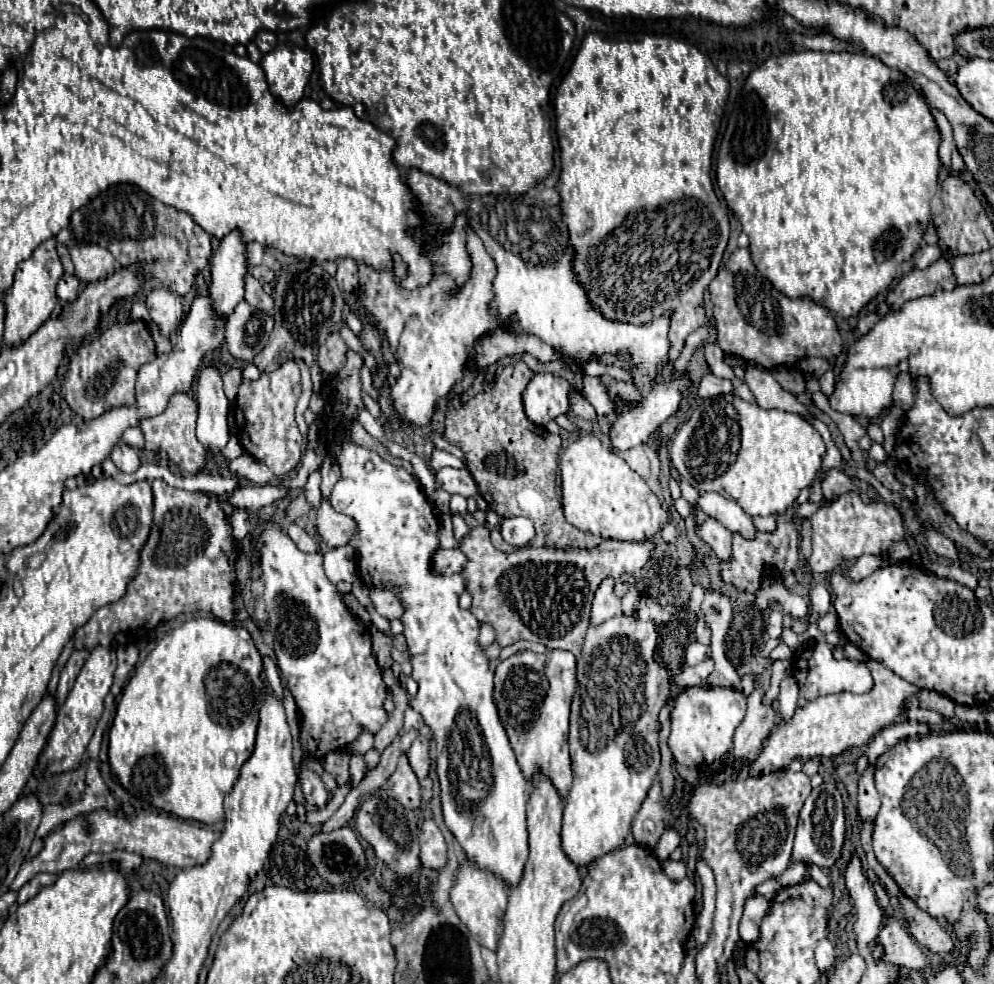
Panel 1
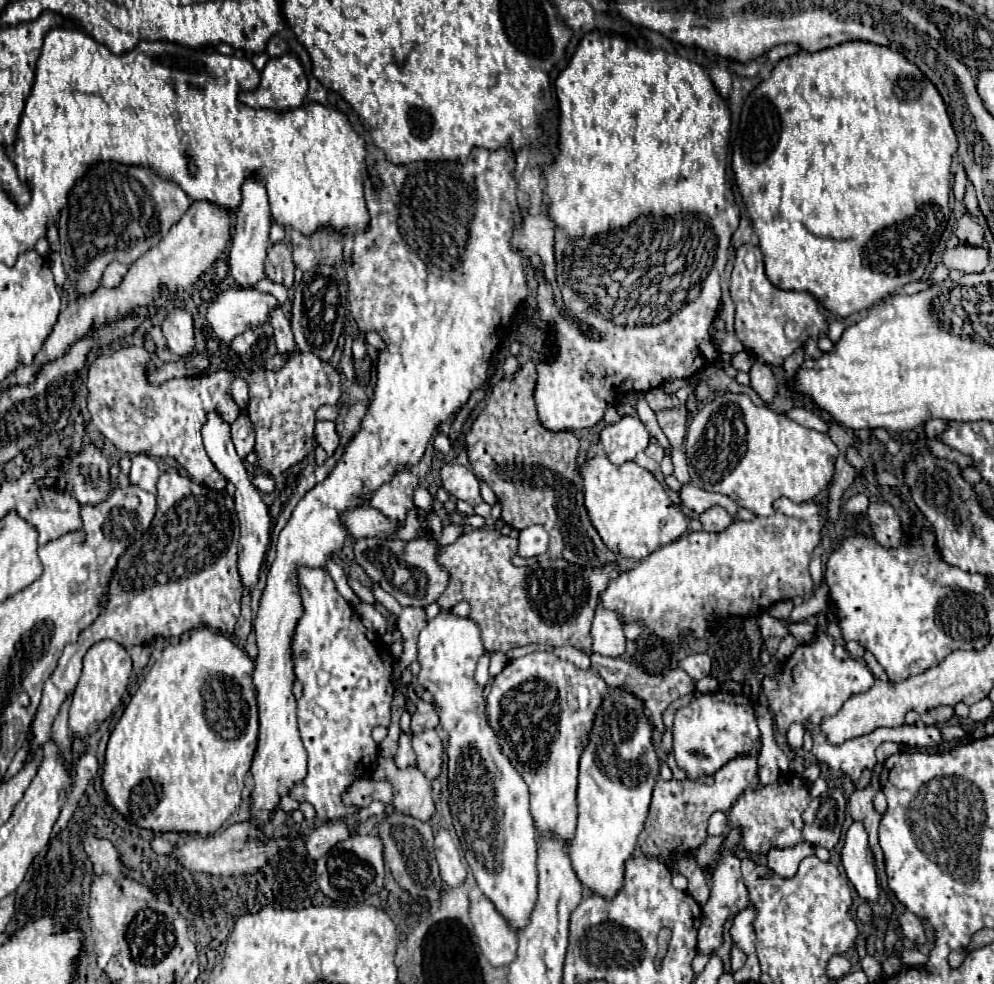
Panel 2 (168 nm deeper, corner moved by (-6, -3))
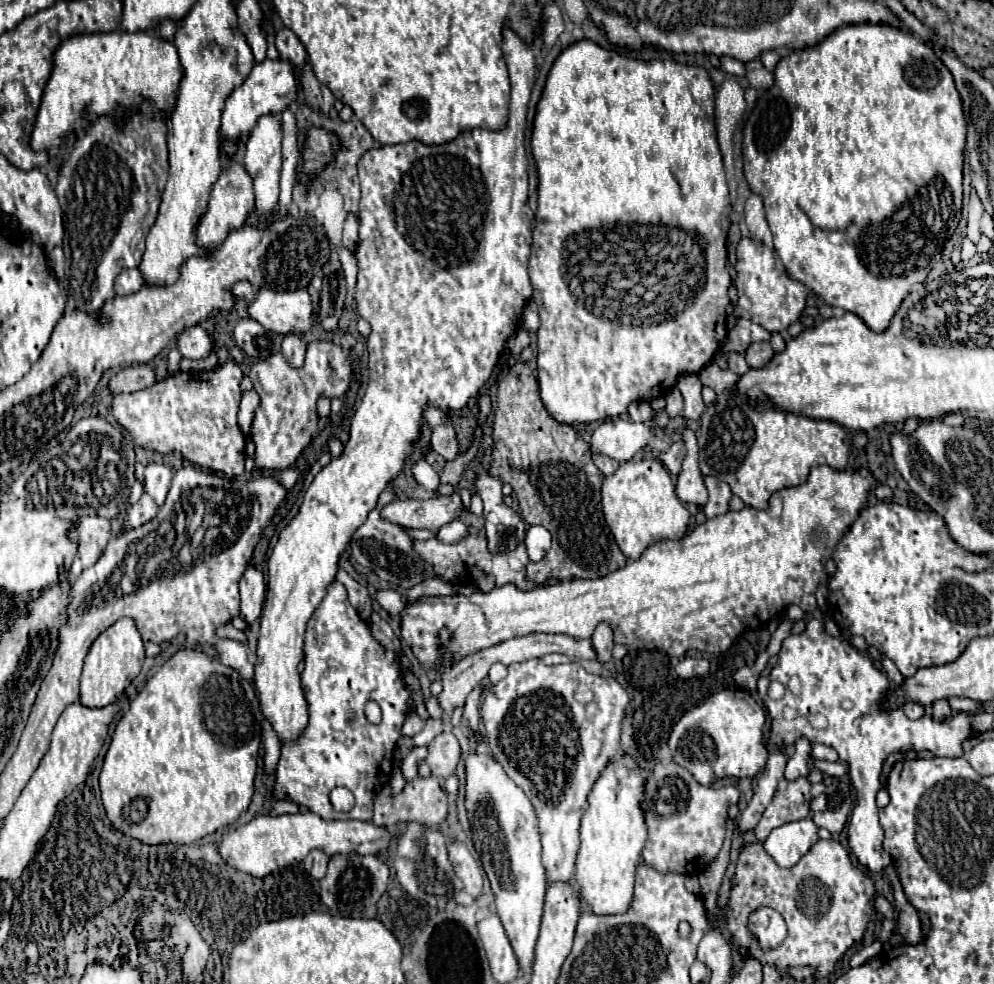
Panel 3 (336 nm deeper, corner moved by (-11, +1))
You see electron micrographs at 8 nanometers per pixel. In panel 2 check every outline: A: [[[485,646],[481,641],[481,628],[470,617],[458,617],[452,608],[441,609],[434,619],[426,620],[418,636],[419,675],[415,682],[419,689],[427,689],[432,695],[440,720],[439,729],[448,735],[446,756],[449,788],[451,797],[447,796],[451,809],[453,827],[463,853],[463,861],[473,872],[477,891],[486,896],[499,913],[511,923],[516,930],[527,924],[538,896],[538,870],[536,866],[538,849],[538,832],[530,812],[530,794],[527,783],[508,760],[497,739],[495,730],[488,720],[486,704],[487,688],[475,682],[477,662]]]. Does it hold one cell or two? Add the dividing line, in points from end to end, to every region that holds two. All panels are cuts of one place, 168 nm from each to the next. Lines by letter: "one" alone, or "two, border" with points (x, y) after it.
A: one

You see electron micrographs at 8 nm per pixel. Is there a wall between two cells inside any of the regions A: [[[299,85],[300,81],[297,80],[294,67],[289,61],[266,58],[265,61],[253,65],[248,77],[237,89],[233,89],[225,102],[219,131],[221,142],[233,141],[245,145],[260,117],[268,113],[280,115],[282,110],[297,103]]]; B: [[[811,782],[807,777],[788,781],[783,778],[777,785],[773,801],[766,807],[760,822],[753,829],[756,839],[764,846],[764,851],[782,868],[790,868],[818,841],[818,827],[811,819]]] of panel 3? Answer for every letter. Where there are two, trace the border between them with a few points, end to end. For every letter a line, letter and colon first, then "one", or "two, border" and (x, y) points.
A: one
B: two, border (810, 815), (776, 826), (762, 842)

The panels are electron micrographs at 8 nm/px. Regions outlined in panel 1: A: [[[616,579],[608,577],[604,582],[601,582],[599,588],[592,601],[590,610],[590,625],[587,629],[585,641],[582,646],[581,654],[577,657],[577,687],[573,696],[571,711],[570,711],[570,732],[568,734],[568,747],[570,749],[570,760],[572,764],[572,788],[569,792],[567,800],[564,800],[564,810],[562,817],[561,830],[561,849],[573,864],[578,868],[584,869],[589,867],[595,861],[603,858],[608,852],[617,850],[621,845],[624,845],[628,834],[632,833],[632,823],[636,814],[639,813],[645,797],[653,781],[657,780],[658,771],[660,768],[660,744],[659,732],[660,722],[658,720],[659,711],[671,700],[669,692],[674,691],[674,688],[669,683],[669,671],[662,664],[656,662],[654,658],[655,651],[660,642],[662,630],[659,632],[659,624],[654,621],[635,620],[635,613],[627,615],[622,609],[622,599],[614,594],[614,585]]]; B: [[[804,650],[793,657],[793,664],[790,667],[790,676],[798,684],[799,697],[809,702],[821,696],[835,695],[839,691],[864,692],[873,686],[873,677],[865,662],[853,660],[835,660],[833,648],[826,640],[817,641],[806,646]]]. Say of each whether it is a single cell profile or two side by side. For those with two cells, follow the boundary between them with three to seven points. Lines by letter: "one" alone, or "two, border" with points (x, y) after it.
A: two, border (623, 613), (619, 616), (611, 617), (598, 625), (590, 625)
B: one

